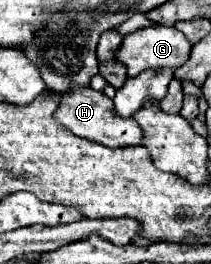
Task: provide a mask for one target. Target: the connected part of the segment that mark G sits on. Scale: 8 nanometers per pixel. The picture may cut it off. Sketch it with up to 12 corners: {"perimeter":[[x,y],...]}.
{"perimeter":[[149,26],[123,38],[129,76],[177,72],[193,44],[177,28]]}

